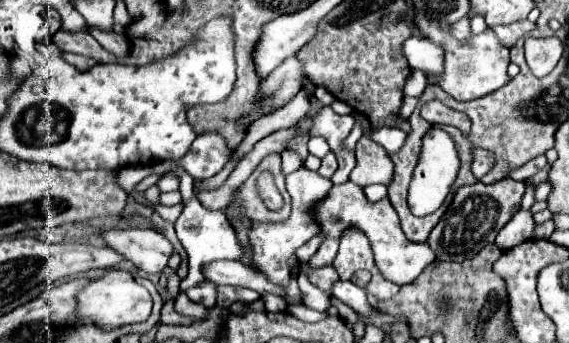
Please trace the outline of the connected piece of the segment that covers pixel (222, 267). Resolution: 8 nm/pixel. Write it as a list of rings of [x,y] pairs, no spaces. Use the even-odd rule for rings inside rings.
[[[215,260],[203,268],[205,276],[215,282],[215,284],[231,284],[231,286],[243,286],[251,288],[259,294],[273,294],[283,298],[287,304],[305,304],[303,294],[297,298],[291,298],[285,288],[279,288],[279,284],[271,284],[263,272],[259,272],[253,266],[245,266],[241,262],[231,262],[231,260]]]

